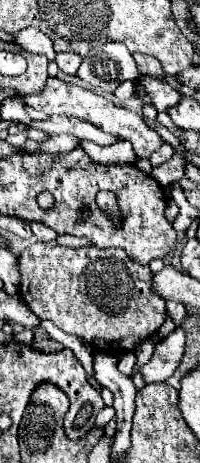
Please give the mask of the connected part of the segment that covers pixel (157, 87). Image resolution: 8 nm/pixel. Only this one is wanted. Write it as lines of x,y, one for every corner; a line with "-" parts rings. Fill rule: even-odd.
150,72
150,78
142,80
142,82
144,82
144,90
146,90
146,96
148,96
150,104
158,112
164,112
166,108
178,104
180,94
178,94
178,90
174,90
172,86
168,86
164,80
160,80
160,74
162,72
156,72
156,74

